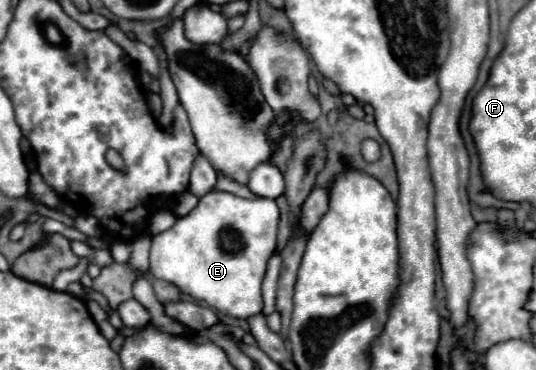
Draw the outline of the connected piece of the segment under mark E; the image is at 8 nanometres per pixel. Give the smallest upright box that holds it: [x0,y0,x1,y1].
[150,191,280,317]

